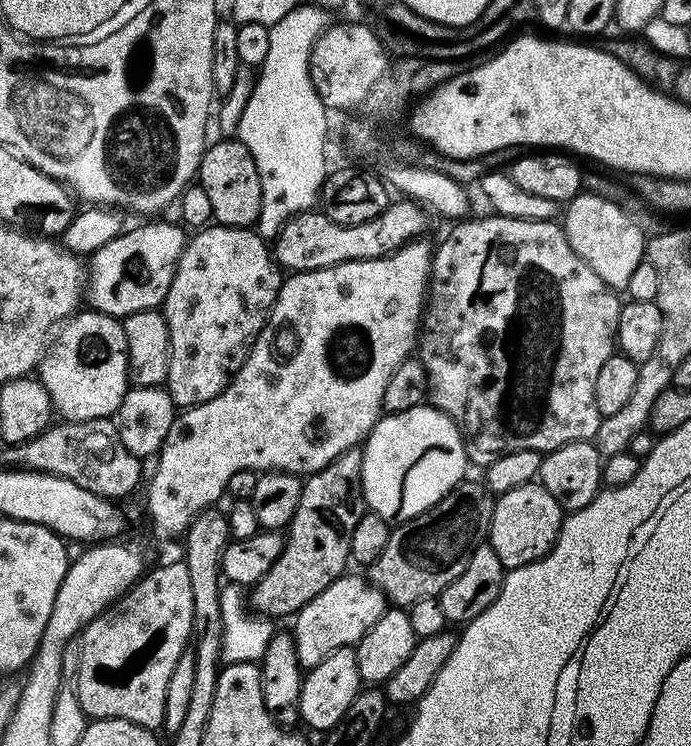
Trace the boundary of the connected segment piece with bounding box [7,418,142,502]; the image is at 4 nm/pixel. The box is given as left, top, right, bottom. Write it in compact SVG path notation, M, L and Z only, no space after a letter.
M115 419L103 420L69 420L53 423L40 436L28 440L25 444L18 444L7 449L7 463L12 466L23 466L37 472L49 472L55 476L66 478L86 490L90 494L98 494L105 500L119 501L119 496L128 496L142 482L141 457L130 454L126 446L122 446L122 438L116 429Z

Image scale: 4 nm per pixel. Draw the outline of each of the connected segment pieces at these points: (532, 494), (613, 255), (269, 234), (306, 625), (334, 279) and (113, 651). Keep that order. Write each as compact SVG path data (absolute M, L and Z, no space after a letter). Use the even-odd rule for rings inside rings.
M540 483L514 486L509 492L499 493L495 497L487 543L492 545L494 554L498 554L498 562L502 562L505 570L521 568L541 560L556 544L565 515L564 509L558 506L558 502L554 502L550 490L546 490Z
M581 192L565 205L562 227L570 246L587 262L590 270L609 288L622 292L627 289L634 270L644 262L646 236L626 218L620 206L617 201Z
M304 2L269 27L269 50L237 124L235 135L250 150L262 182L258 231L265 238L275 238L284 221L309 211L317 203L326 177L324 135L330 112L312 85L309 60L316 40L329 27L328 18L323 8Z
M363 575L360 576L339 576L330 586L326 586L326 590L322 590L322 594L318 594L318 598L306 602L306 606L295 613L294 637L301 669L318 666L318 662L322 662L322 658L334 650L354 646L366 634L366 630L370 630L370 626L382 618L386 610L383 591L375 588Z
M417 238L412 241L408 241L397 251L392 252L388 256L383 256L377 260L351 260L345 264L335 264L329 268L319 268L318 270L310 270L309 272L293 272L281 283L280 293L276 296L276 304L272 307L272 312L268 315L268 320L264 323L264 329L260 332L260 337L256 339L256 345L253 346L252 352L248 356L248 360L242 366L242 370L238 370L238 374L231 382L226 386L226 390L222 390L222 394L218 394L214 398L210 398L210 402L202 402L198 406L193 408L183 409L177 415L175 422L170 426L170 434L166 434L166 442L162 442L162 446L159 450L160 463L158 472L154 474L148 485L148 512L152 515L152 532L156 536L161 536L162 539L168 540L171 536L176 538L183 537L184 533L188 530L188 523L194 519L204 508L215 505L216 499L224 492L224 487L235 478L239 472L248 472L251 468L260 468L256 470L279 470L281 472L290 472L293 474L311 474L322 470L330 462L334 462L334 458L338 458L346 450L357 447L367 437L368 433L372 431L376 421L380 419L382 415L382 409L384 406L384 395L386 394L386 382L390 382L390 374L394 374L394 370L404 361L404 357L409 355L413 351L414 345L418 340L418 333L422 323L422 313L424 311L424 305L426 303L426 293L428 290L428 278L432 275L432 254L433 247L431 243L426 243L425 239Z
M187 563L164 564L161 568L145 571L126 595L111 604L102 615L96 616L78 640L80 661L77 664L74 689L81 709L88 718L101 720L129 720L149 730L159 729L164 723L166 686L170 674L178 666L178 658L189 647L193 635L194 590L190 590Z

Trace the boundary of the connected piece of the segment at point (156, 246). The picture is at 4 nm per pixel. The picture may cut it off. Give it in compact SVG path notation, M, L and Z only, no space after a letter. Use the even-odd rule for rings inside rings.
M164 218L140 222L144 224L122 231L91 254L86 264L86 300L95 311L123 318L138 310L159 309L163 305L170 282L174 282L186 235L179 223L167 224L160 219Z

